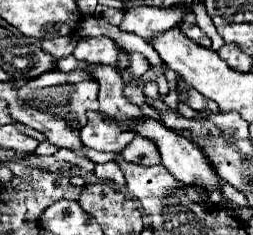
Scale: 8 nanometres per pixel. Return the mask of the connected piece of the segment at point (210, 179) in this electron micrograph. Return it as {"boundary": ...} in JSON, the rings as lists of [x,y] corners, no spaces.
{"boundary":[[[147,118],[147,120],[139,120],[139,124],[135,124],[135,128],[129,128],[133,134],[137,136],[143,136],[151,142],[155,142],[155,146],[159,148],[159,154],[161,154],[161,164],[177,178],[181,180],[183,184],[187,186],[205,186],[209,190],[215,190],[219,188],[219,182],[217,182],[217,176],[213,174],[213,168],[209,166],[209,162],[203,158],[201,150],[197,146],[193,146],[185,136],[177,134],[177,132],[171,132],[171,128],[163,128],[163,124],[159,124],[159,120],[153,120],[153,118]]]}

